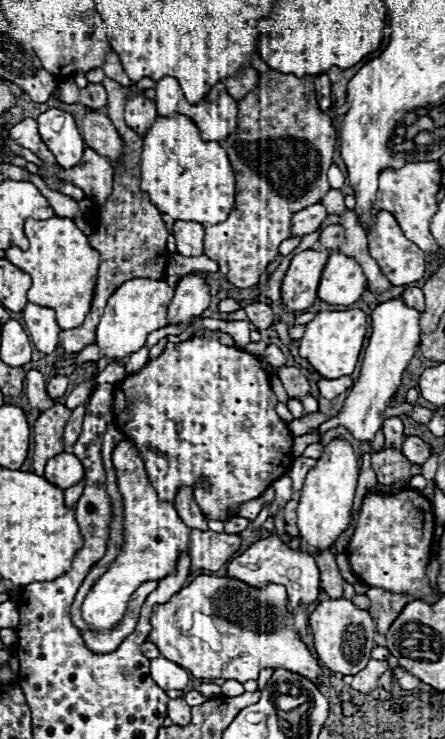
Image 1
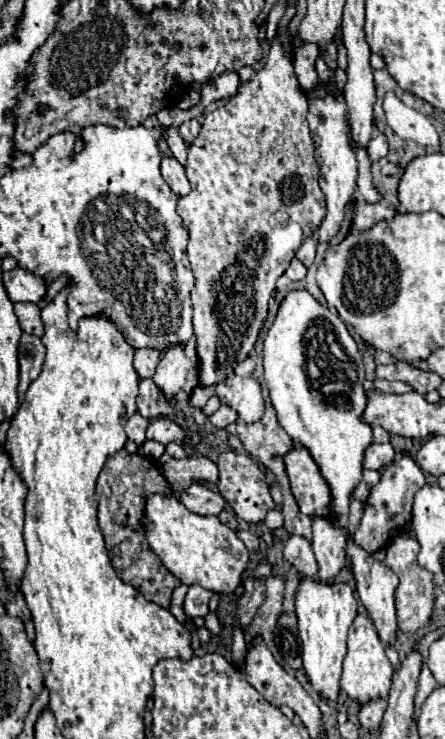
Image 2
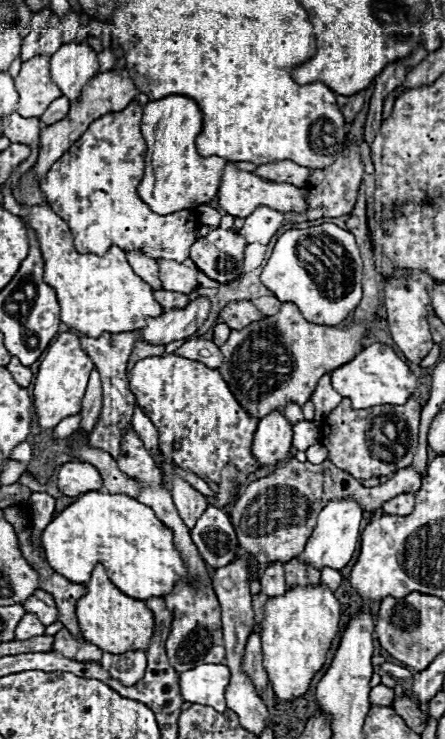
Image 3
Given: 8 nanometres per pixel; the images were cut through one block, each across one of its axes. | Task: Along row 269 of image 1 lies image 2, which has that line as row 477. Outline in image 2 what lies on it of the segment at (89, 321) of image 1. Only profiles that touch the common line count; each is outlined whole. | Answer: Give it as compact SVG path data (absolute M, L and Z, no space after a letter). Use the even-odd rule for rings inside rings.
M120 450L106 460L96 484L98 522L104 532L108 556L114 570L118 572L122 582L134 586L142 596L146 596L146 600L162 608L170 606L172 590L180 584L180 580L172 576L172 572L158 560L154 550L150 548L146 540L146 530L142 526L142 516L144 516L144 506L148 496L152 494L170 496L170 492L172 490L166 478L162 476L160 468L152 460L140 454L128 454L126 450Z

